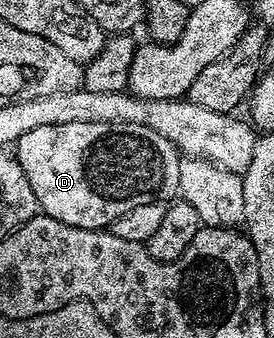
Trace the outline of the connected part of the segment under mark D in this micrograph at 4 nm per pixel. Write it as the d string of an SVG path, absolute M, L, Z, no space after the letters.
M104 122L36 126L18 140L16 159L36 194L39 209L77 228L106 230L116 218L138 207L170 202L179 195L180 153L146 126Z

